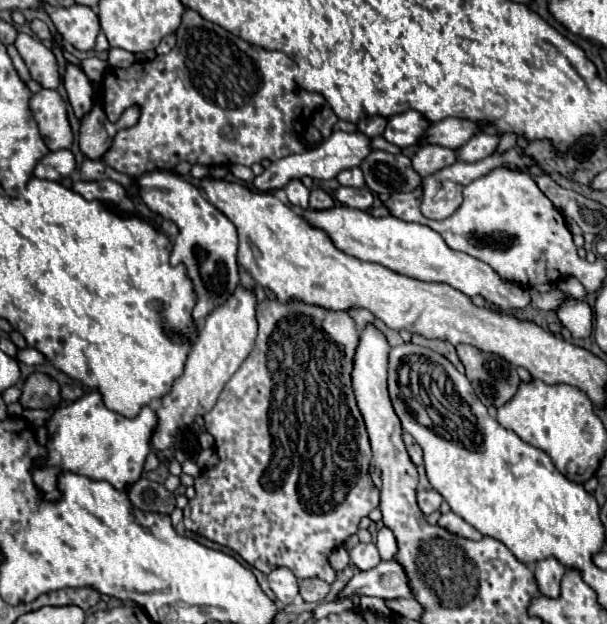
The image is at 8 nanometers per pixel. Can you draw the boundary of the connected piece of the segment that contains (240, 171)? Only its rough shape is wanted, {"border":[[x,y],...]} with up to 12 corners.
{"border":[[242,164],[230,166],[234,178],[250,182],[252,170]]}

